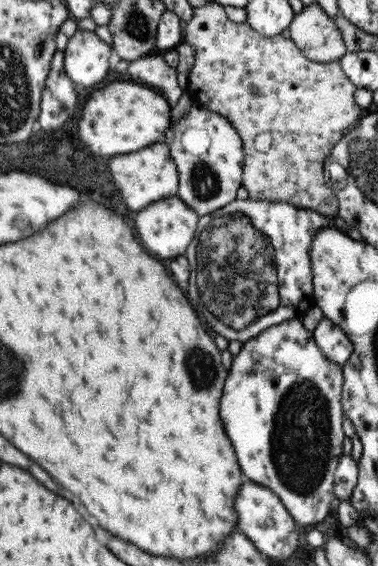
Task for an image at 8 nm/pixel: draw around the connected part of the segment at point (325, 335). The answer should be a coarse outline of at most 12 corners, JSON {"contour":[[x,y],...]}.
{"contour":[[323,317],[312,339],[326,360],[345,366],[353,345]]}

